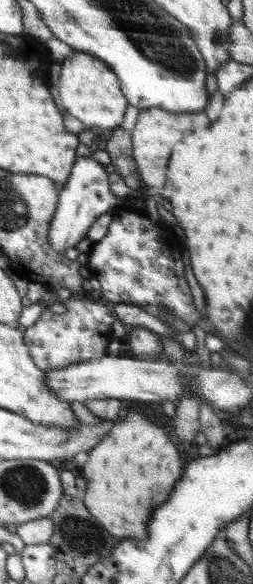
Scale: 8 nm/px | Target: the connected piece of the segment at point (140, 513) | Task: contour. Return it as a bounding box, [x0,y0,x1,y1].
[82,410,181,539]

